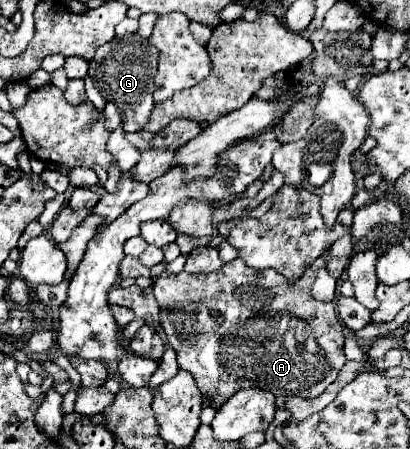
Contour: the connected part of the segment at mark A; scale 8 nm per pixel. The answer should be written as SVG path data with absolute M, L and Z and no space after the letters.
M347 233L345 237L337 239L325 255L317 257L313 265L307 265L305 273L297 281L285 281L285 277L281 277L281 273L275 269L257 273L239 257L213 273L193 275L181 271L173 275L163 271L159 275L157 283L153 285L153 293L161 309L159 317L167 343L175 349L179 367L195 377L199 391L213 409L219 409L241 387L259 387L271 391L273 395L307 399L321 395L337 379L347 361L343 355L343 327L335 313L335 301L317 301L309 293L309 285L313 285L317 269L329 269L329 273L339 279L343 269L349 265L351 253L351 233Z

